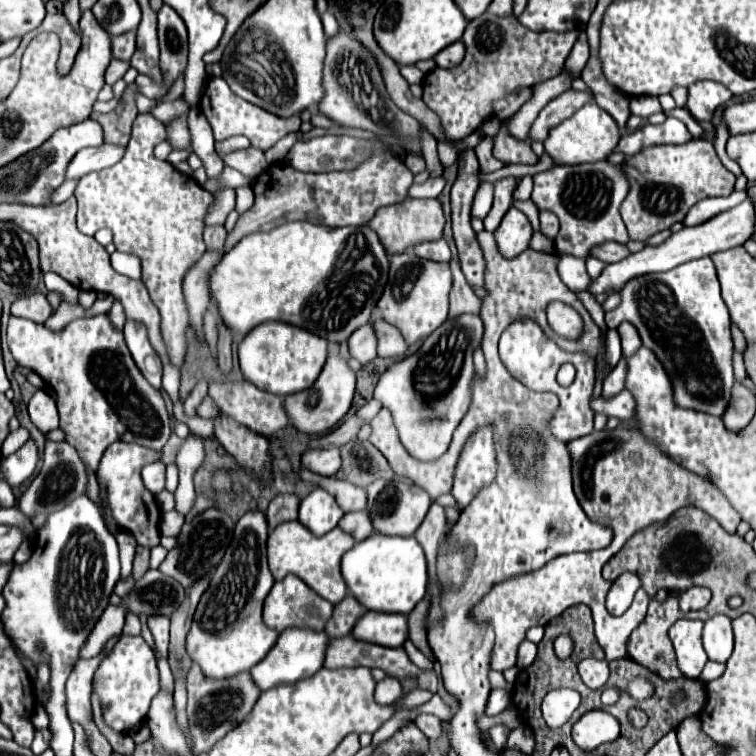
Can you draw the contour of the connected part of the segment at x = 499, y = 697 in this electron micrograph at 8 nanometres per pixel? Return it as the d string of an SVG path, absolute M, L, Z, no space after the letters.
M491 690L489 702L487 702L487 716L497 716L505 710L507 704L507 692L505 690Z

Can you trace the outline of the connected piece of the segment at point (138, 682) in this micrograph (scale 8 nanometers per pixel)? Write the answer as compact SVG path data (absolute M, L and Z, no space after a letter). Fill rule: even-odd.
M121 636L99 664L93 676L93 692L101 700L105 724L121 734L131 732L147 718L151 698L159 692L159 672L151 646L141 636Z

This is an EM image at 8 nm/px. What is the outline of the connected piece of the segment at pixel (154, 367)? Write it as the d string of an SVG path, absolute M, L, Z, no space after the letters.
M125 322L123 328L127 348L141 370L141 374L147 378L147 382L161 390L161 374L163 374L163 364L159 354L153 350L149 338L147 338L147 326L141 322Z

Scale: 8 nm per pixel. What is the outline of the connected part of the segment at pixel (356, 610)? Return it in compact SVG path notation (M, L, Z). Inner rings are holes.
M347 594L335 608L333 608L333 616L329 618L325 630L329 630L329 634L333 634L333 638L351 634L353 626L357 624L357 620L365 614L367 610L357 602L357 598L353 594Z

